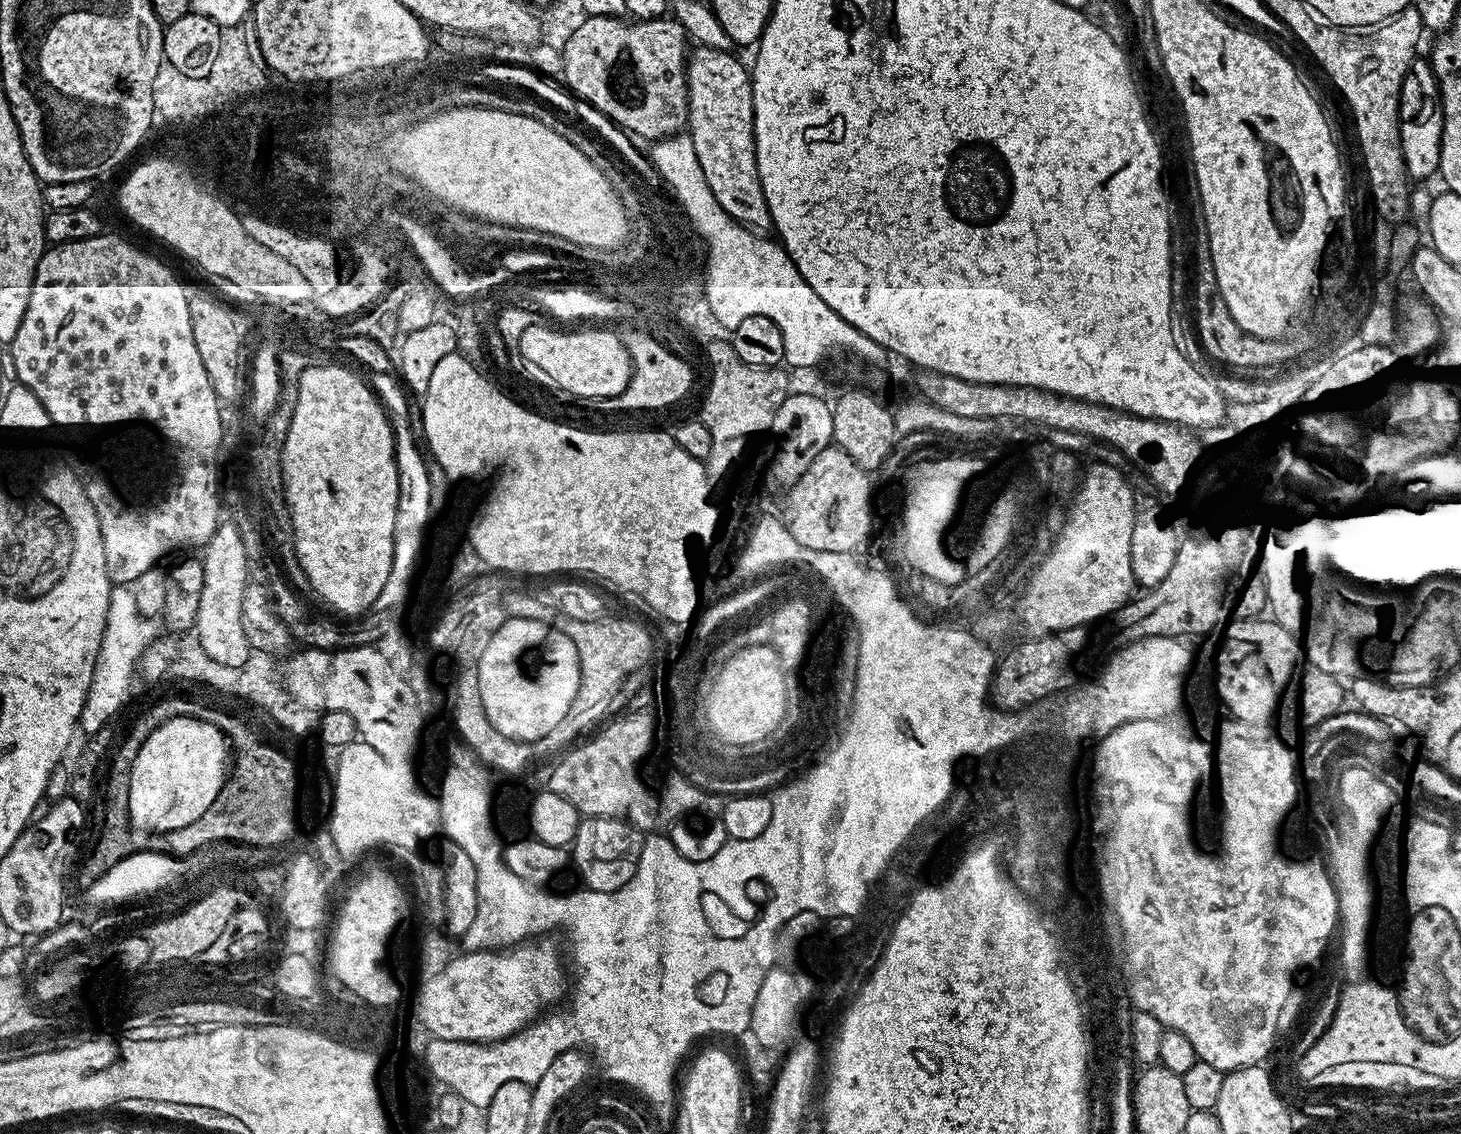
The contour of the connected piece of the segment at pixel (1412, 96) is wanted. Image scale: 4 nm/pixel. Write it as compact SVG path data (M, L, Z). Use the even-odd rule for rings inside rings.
M1417 58L1406 70L1406 78L1400 87L1400 145L1402 158L1409 177L1416 182L1428 182L1440 170L1442 150L1442 122L1440 109L1440 87L1427 59Z

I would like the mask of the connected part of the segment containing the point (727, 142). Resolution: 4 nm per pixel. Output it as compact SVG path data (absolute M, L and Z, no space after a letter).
M696 46L686 60L688 74L688 122L686 134L694 142L694 154L698 154L698 166L706 174L706 182L722 210L730 214L742 226L757 234L772 228L770 210L762 194L762 182L758 178L758 162L754 150L754 98L752 78L746 64L731 51Z

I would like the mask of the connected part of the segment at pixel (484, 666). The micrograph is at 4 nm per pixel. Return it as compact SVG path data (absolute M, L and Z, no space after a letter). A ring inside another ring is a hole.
M508 644L508 648L488 648L478 656L475 670L486 717L506 738L533 741L550 734L550 730L566 718L566 710L570 710L580 689L580 656L536 656L536 652L548 652L548 648L536 648L536 644Z

